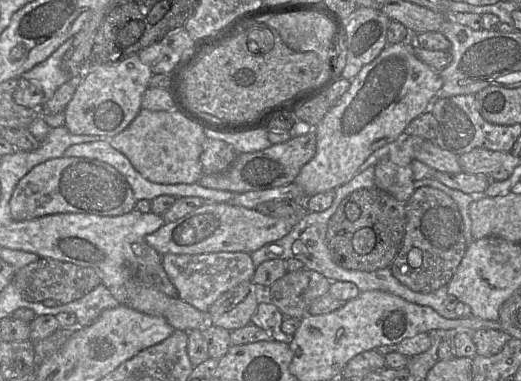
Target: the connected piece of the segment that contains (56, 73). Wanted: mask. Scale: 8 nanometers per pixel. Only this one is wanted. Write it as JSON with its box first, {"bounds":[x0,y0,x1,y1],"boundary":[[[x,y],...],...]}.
{"bounds":[22,38,79,101],"boundary":[[[73,38],[67,39],[53,54],[48,57],[45,61],[39,63],[31,70],[26,71],[22,74],[22,78],[26,79],[27,81],[31,82],[32,84],[41,87],[44,92],[45,101],[51,99],[55,94],[56,90],[70,80],[74,75],[79,74],[68,74],[62,69],[62,60],[65,53],[71,48],[73,43]]]}

